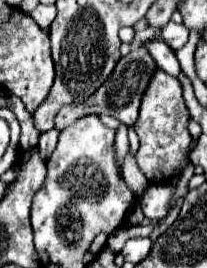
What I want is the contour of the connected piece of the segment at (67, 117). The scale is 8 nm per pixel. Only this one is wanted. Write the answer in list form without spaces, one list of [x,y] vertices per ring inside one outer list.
[[[140,47],[140,49],[132,49],[128,57],[122,57],[118,61],[118,65],[114,67],[112,75],[108,77],[108,81],[96,91],[92,93],[86,101],[78,103],[78,105],[64,105],[60,111],[58,111],[58,117],[56,117],[56,129],[62,131],[64,127],[68,127],[72,121],[76,121],[78,117],[84,117],[88,113],[96,113],[96,115],[112,115],[116,117],[120,123],[132,127],[136,123],[136,117],[138,117],[138,107],[140,107],[140,99],[142,99],[142,93],[148,85],[148,79],[152,75],[152,71],[156,69],[156,63],[152,61],[152,57]]]

